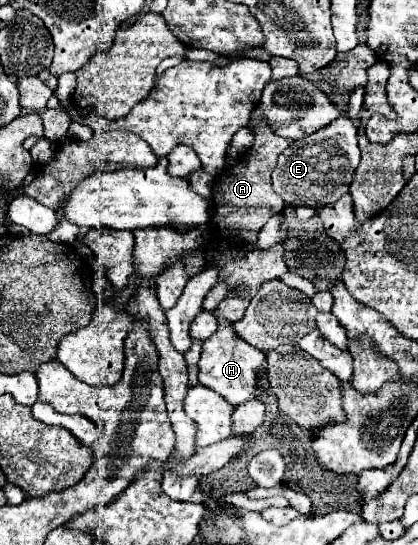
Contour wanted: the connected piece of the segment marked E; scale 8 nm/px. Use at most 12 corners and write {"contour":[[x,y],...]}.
{"contour":[[342,116],[278,156],[274,192],[322,206],[348,192],[358,128]]}

